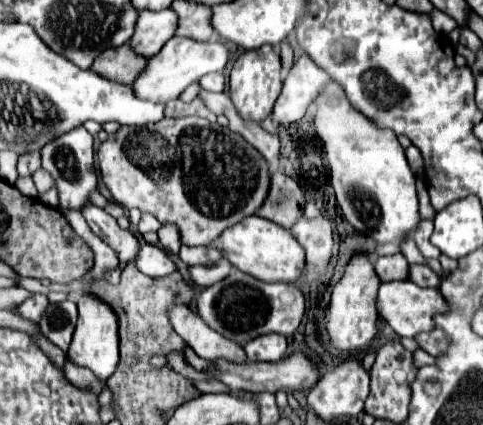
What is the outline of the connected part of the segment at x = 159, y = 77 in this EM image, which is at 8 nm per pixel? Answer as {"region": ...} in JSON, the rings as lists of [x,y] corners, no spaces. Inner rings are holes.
{"region":[[[171,37],[163,49],[147,59],[145,69],[139,73],[139,77],[133,83],[133,91],[139,99],[147,99],[153,103],[167,103],[173,99],[179,99],[179,95],[191,85],[197,83],[203,75],[213,73],[213,71],[223,71],[223,67],[229,61],[229,51],[223,43],[195,43],[191,39],[183,37]]]}

